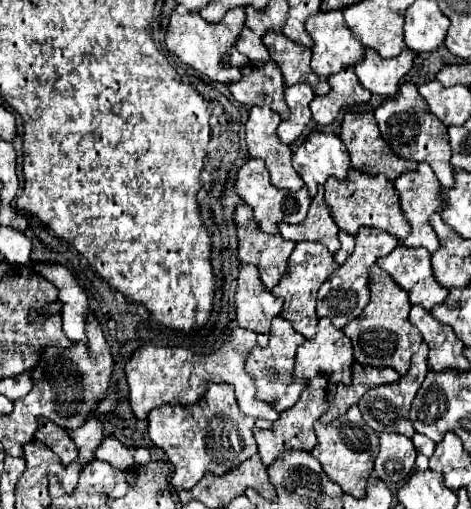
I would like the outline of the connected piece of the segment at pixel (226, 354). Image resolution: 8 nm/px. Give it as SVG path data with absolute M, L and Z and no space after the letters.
M236 327L230 331L230 335L222 343L222 347L210 355L200 355L200 353L176 355L176 349L156 347L156 345L138 347L124 369L126 381L128 381L128 399L130 399L130 407L132 407L134 415L138 419L146 419L148 411L152 411L154 407L160 407L164 403L186 403L186 405L196 403L204 395L206 383L214 381L214 383L234 385L236 399L238 399L240 411L244 415L276 421L278 411L274 411L268 403L258 401L254 397L254 393L256 393L254 381L244 371L244 359L252 351L254 345L256 345L256 333Z

